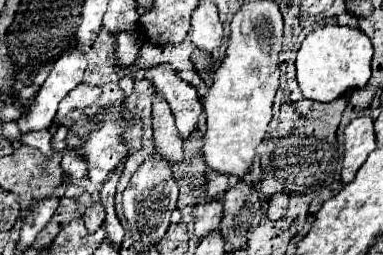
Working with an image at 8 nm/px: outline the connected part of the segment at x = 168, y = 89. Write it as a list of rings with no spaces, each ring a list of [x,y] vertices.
[[[172,65],[150,67],[146,79],[152,81],[156,91],[168,101],[176,119],[176,127],[180,135],[186,139],[198,125],[198,117],[202,113],[202,101],[196,89],[182,81],[172,69]]]

